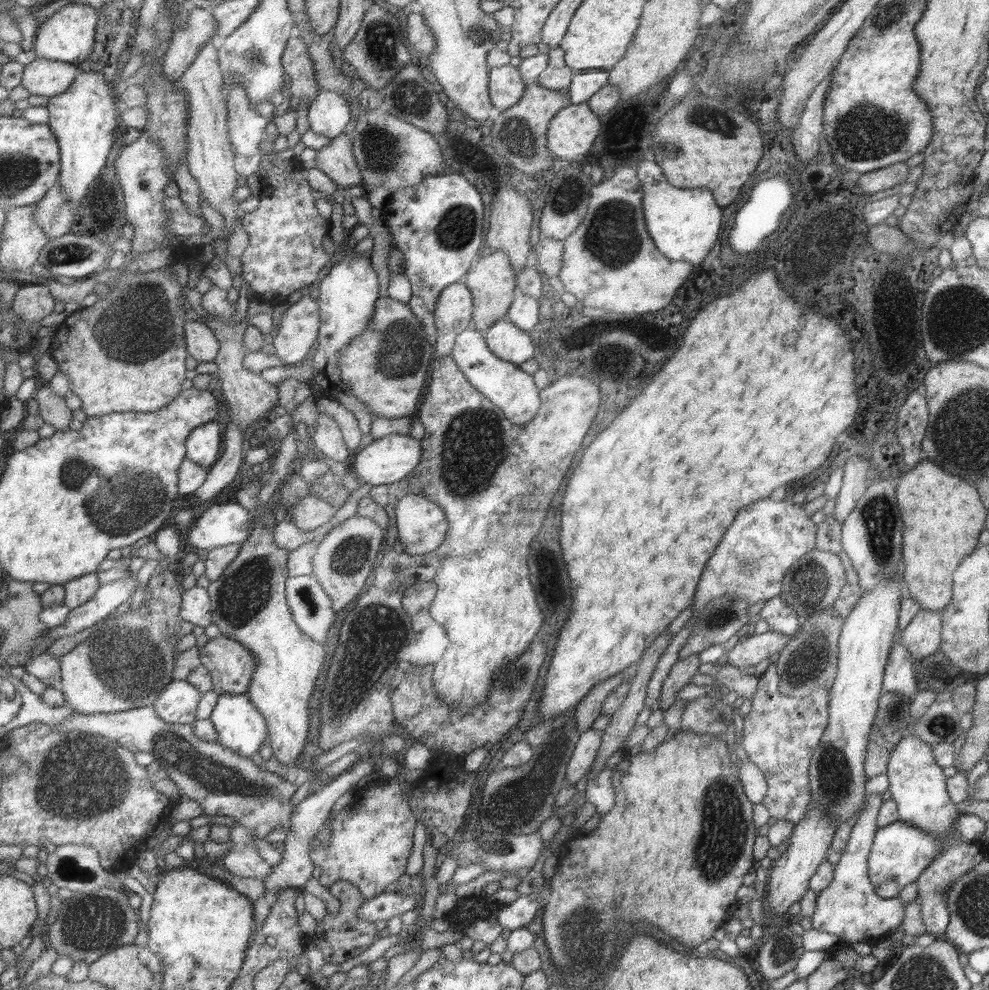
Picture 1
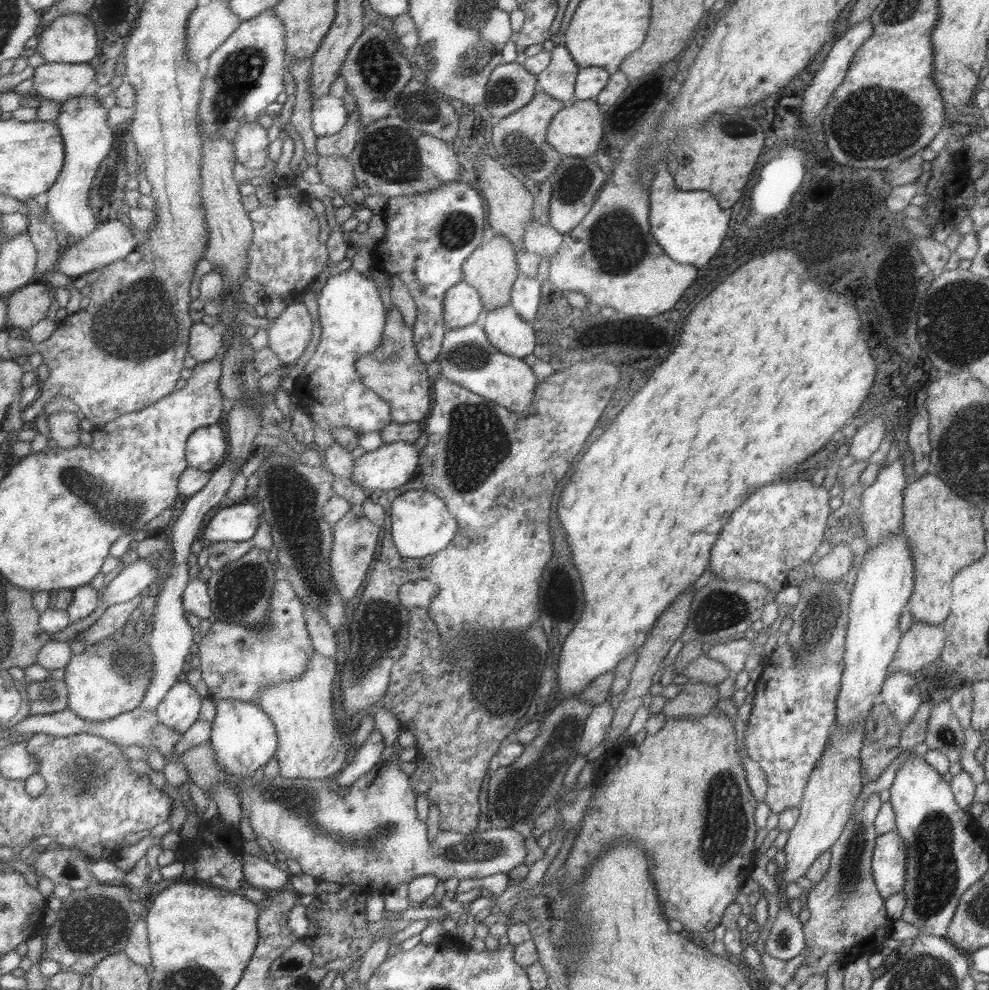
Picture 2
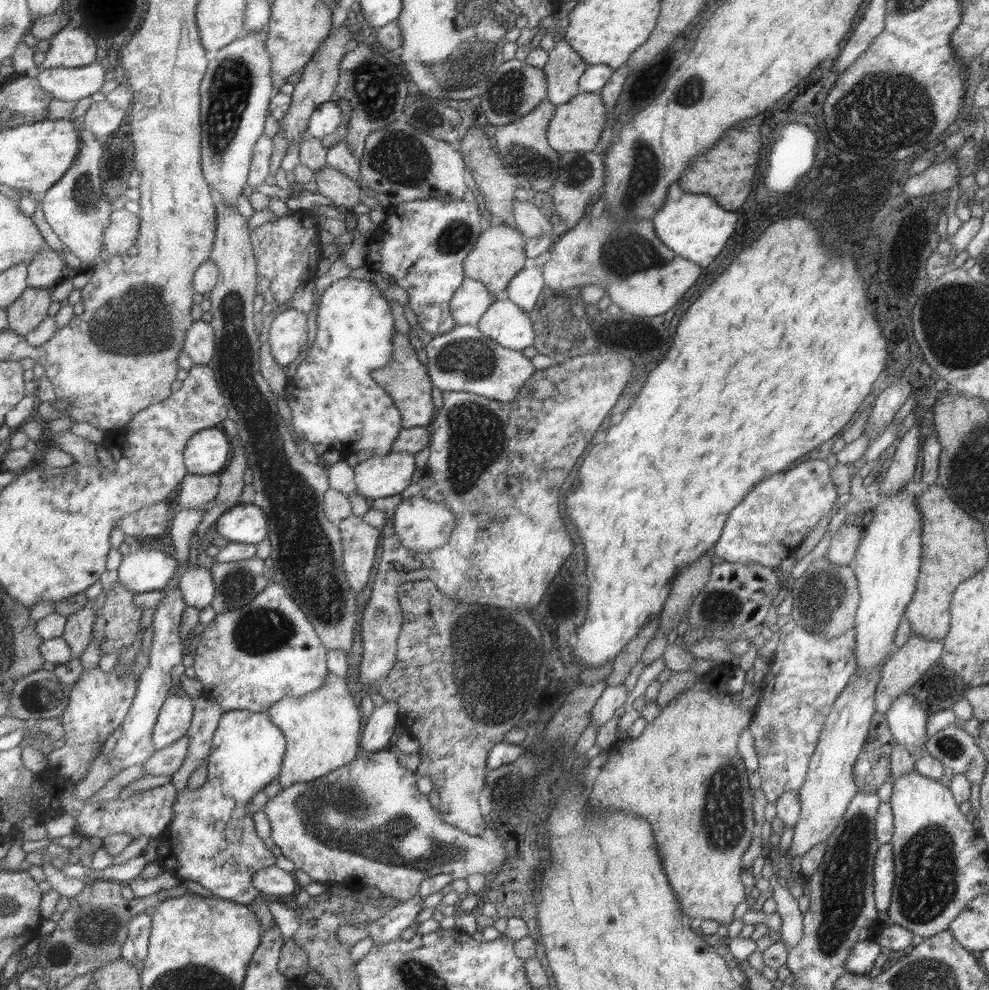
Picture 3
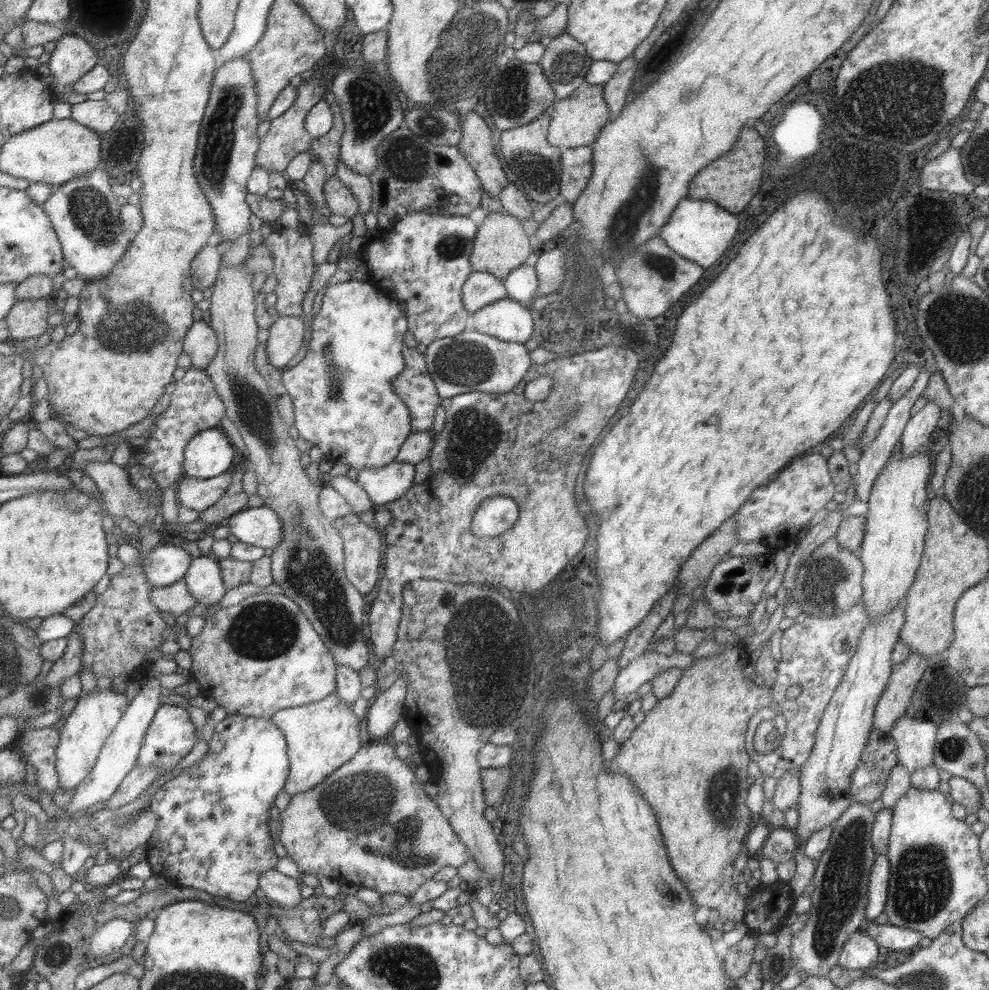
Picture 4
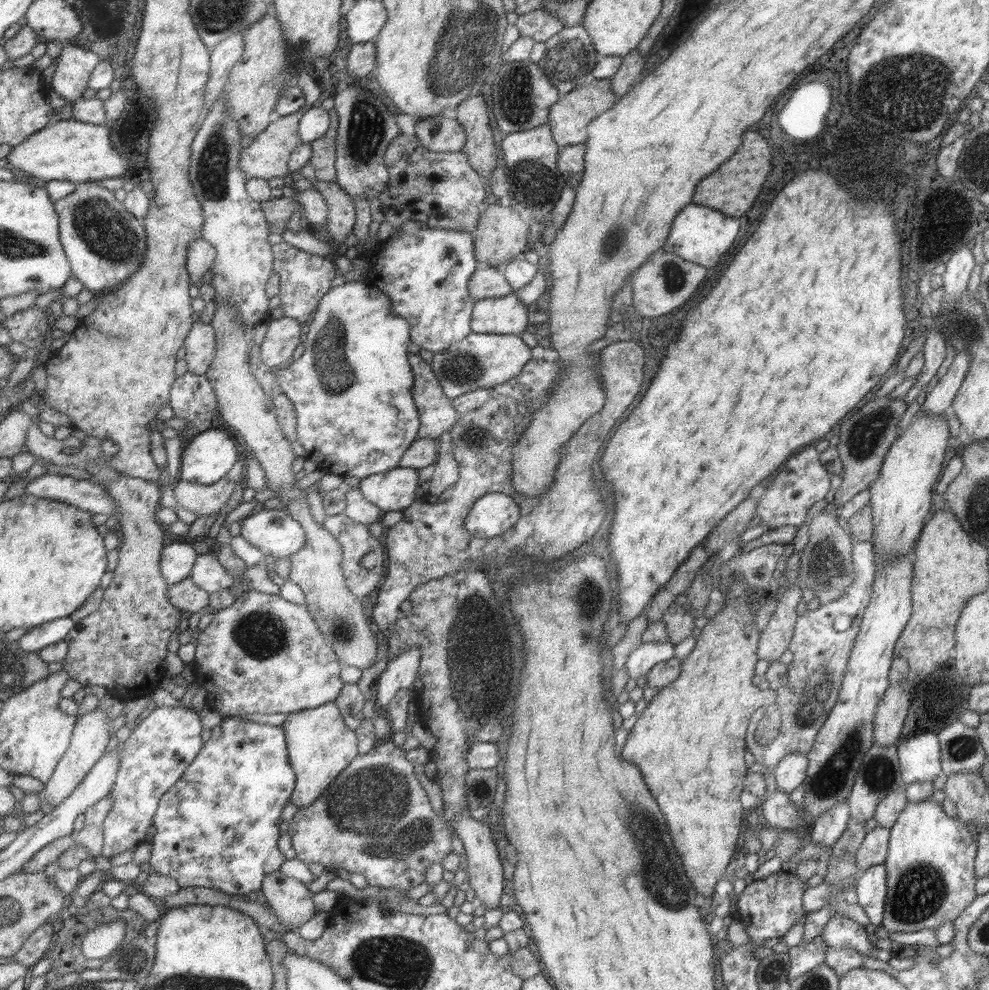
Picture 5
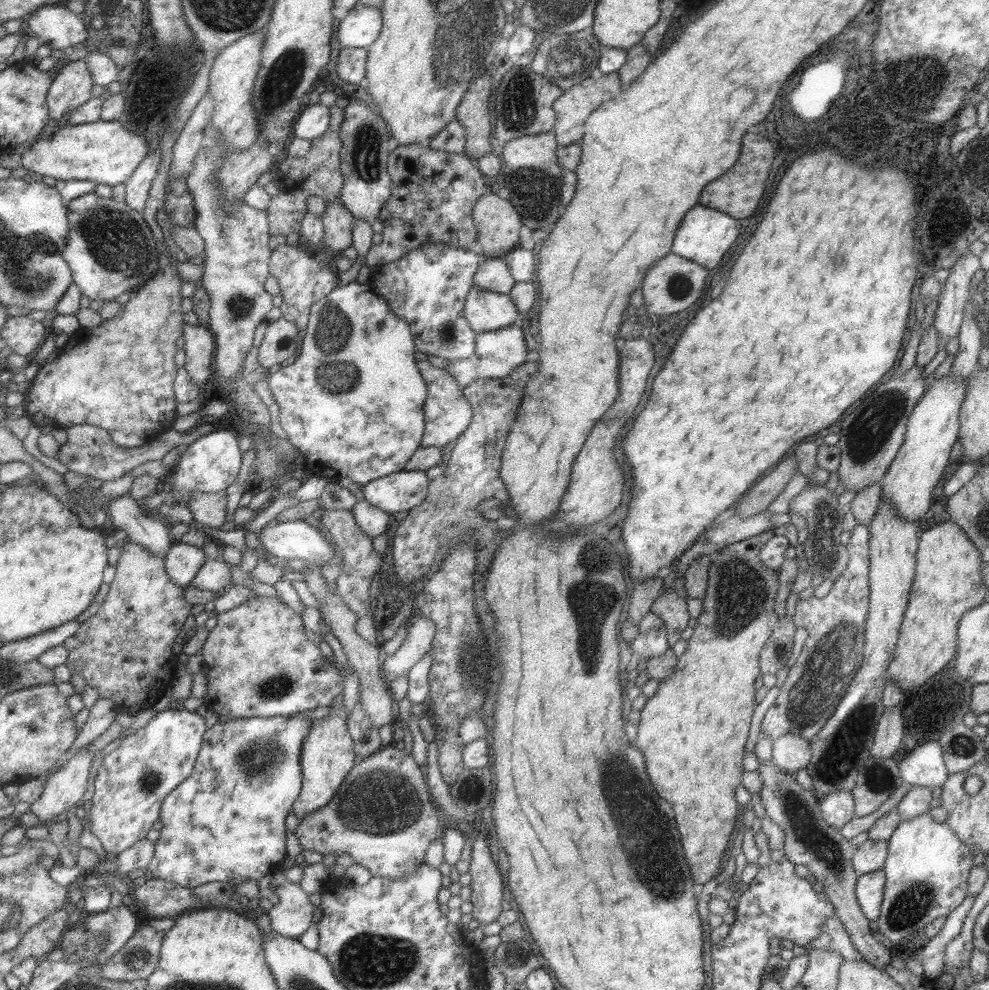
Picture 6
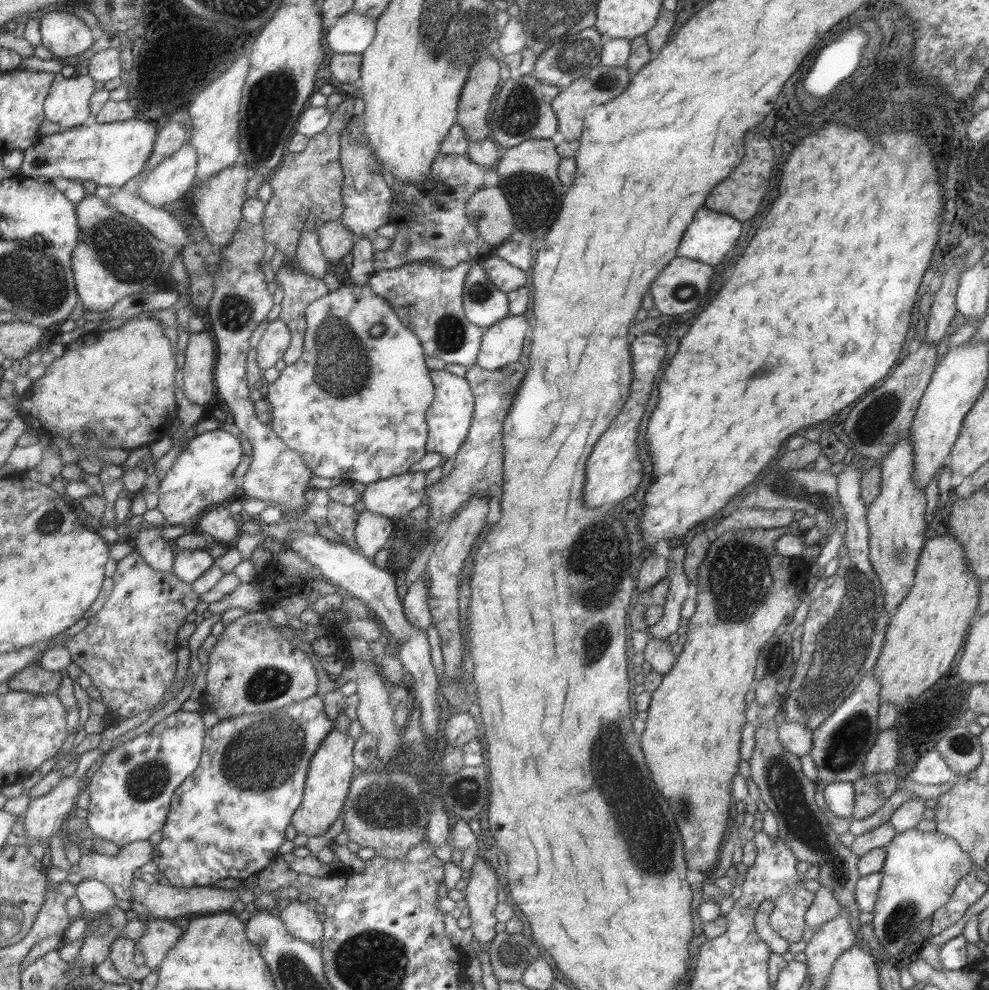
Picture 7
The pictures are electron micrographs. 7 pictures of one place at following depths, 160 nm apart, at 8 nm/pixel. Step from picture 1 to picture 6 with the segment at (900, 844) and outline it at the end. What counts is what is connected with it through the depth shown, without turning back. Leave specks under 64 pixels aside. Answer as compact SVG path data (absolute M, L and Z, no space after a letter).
M883 869L866 872L857 877L854 894L862 914L868 921L877 920L884 889Z

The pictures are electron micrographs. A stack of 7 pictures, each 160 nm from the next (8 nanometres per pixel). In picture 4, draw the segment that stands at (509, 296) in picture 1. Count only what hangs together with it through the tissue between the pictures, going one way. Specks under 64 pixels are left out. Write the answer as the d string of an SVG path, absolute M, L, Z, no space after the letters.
M491 211L478 226L468 261L473 271L488 272L499 281L505 279L511 270L523 264L531 251L528 236L523 230L521 221L504 211Z

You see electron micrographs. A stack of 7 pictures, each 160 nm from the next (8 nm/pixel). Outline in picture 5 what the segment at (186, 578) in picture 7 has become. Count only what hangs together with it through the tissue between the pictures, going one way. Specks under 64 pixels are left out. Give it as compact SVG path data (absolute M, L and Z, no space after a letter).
M172 542L164 546L161 556L161 575L166 583L175 584L189 577L197 557L197 552L190 544Z

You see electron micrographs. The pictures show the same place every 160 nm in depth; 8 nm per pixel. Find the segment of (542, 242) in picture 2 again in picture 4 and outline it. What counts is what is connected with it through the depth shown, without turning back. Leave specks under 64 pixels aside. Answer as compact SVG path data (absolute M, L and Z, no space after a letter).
M508 181L498 194L498 198L503 211L521 221L523 230L528 237L533 235L538 224L533 221L531 204L529 204L526 195L521 193L518 183Z

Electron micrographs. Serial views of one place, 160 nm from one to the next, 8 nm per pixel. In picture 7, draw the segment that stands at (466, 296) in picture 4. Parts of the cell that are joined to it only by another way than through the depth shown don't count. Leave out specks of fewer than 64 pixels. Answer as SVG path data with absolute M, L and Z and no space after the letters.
M491 255L481 263L487 279L503 293L509 293L523 287L525 280L527 280L527 271L511 266L498 256Z

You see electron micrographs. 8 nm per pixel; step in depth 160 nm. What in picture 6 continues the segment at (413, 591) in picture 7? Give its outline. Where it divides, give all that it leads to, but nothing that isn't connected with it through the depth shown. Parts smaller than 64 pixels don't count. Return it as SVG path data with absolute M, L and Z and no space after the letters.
M411 616L409 617L410 627L406 629L406 635L401 645L397 650L387 655L380 668L384 681L391 682L398 676L406 676L408 670L430 649L436 628L435 623L429 620L426 616Z

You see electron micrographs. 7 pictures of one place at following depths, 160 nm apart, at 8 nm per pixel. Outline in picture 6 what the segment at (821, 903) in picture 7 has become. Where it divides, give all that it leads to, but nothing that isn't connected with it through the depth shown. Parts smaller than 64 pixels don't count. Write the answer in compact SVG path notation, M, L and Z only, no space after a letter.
M834 915L824 920L820 936L808 946L817 950L834 950L842 960L864 960L851 944L851 939L845 932L842 922Z

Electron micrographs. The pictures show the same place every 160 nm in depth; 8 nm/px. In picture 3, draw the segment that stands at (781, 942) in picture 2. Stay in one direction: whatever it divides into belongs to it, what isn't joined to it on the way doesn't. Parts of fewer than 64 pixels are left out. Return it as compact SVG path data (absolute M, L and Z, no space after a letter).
M778 876L771 878L770 899L775 901L776 913L781 919L778 941L790 949L801 940L803 915L798 910L797 899L791 896L787 887L779 885L779 881Z

